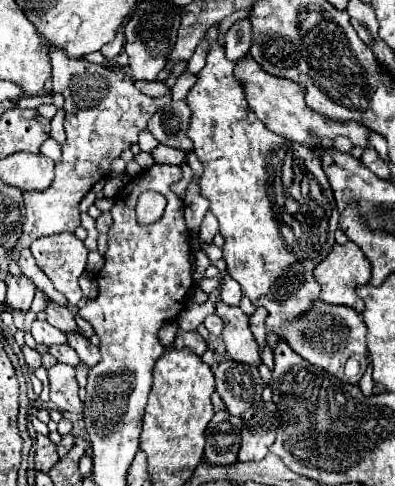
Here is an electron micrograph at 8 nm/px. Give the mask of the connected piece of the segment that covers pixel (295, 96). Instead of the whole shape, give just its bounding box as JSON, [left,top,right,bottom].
[236,55,370,147]

